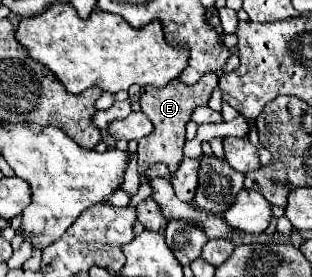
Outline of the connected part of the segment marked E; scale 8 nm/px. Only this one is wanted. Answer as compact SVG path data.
M205 74L197 84L181 84L177 78L171 80L167 86L163 88L141 88L141 110L147 114L147 118L153 122L153 132L149 136L145 136L139 142L139 174L143 176L143 170L149 164L155 162L165 162L171 170L171 174L177 170L181 158L183 158L183 144L185 144L185 126L191 120L191 114L197 106L205 106L213 94L217 86L217 74Z

